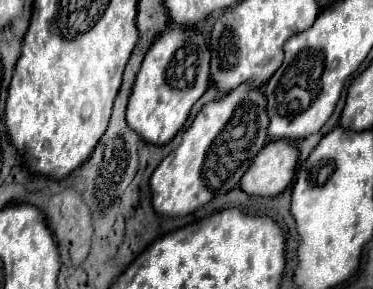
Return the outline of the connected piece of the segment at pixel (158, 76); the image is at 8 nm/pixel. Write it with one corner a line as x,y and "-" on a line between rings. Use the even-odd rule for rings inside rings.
171,26
157,36
135,78
127,106
127,124
151,144
167,144
187,122
193,104
209,86
209,46
191,28

